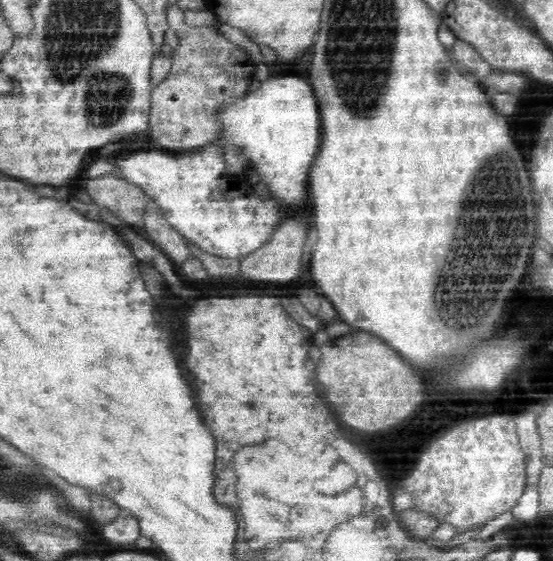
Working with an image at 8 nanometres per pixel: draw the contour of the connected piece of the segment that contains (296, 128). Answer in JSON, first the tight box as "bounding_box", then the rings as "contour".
{"bounding_box":[213,76,321,212],"contour":[[[271,76],[261,81],[256,90],[246,91],[242,95],[223,100],[213,112],[213,121],[217,125],[215,144],[225,152],[225,146],[233,146],[247,160],[246,170],[257,172],[259,180],[267,186],[271,198],[277,202],[281,212],[283,208],[301,206],[307,200],[307,184],[311,172],[311,160],[315,160],[321,142],[320,118],[313,89],[307,80],[299,76]]]}

